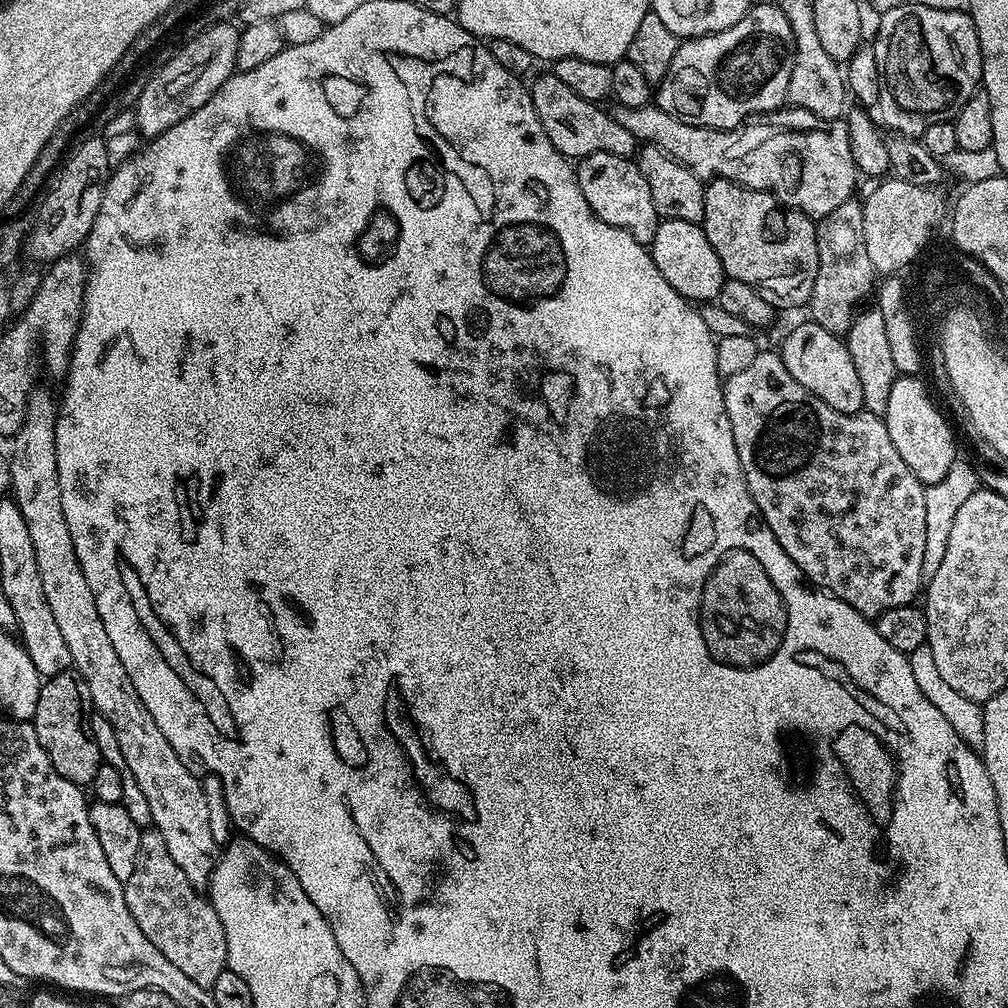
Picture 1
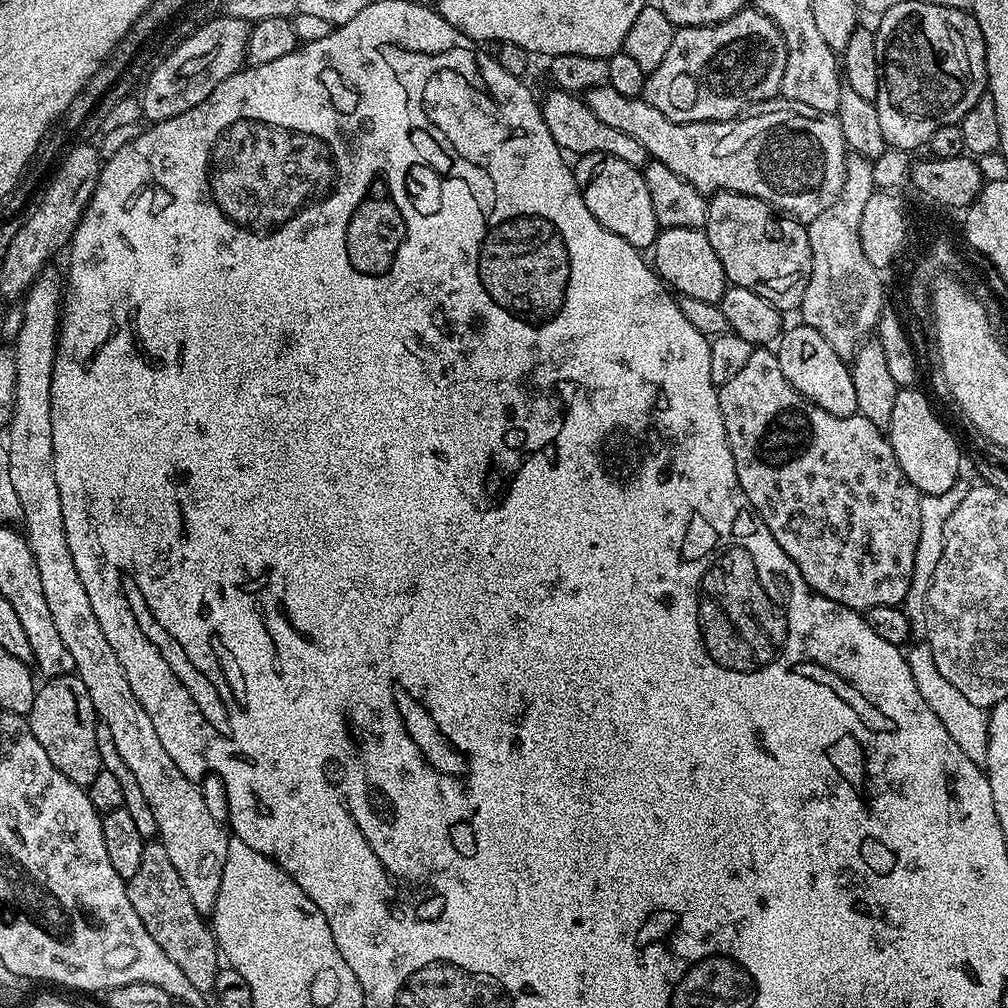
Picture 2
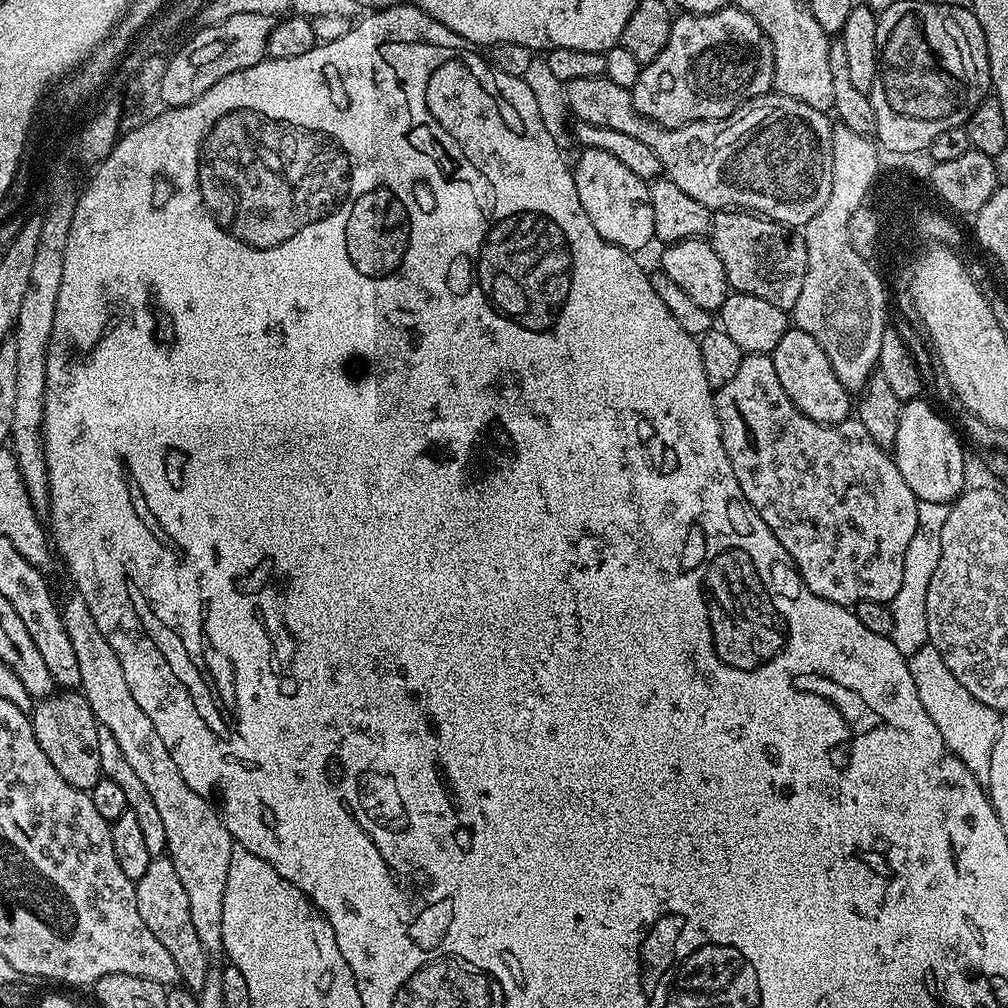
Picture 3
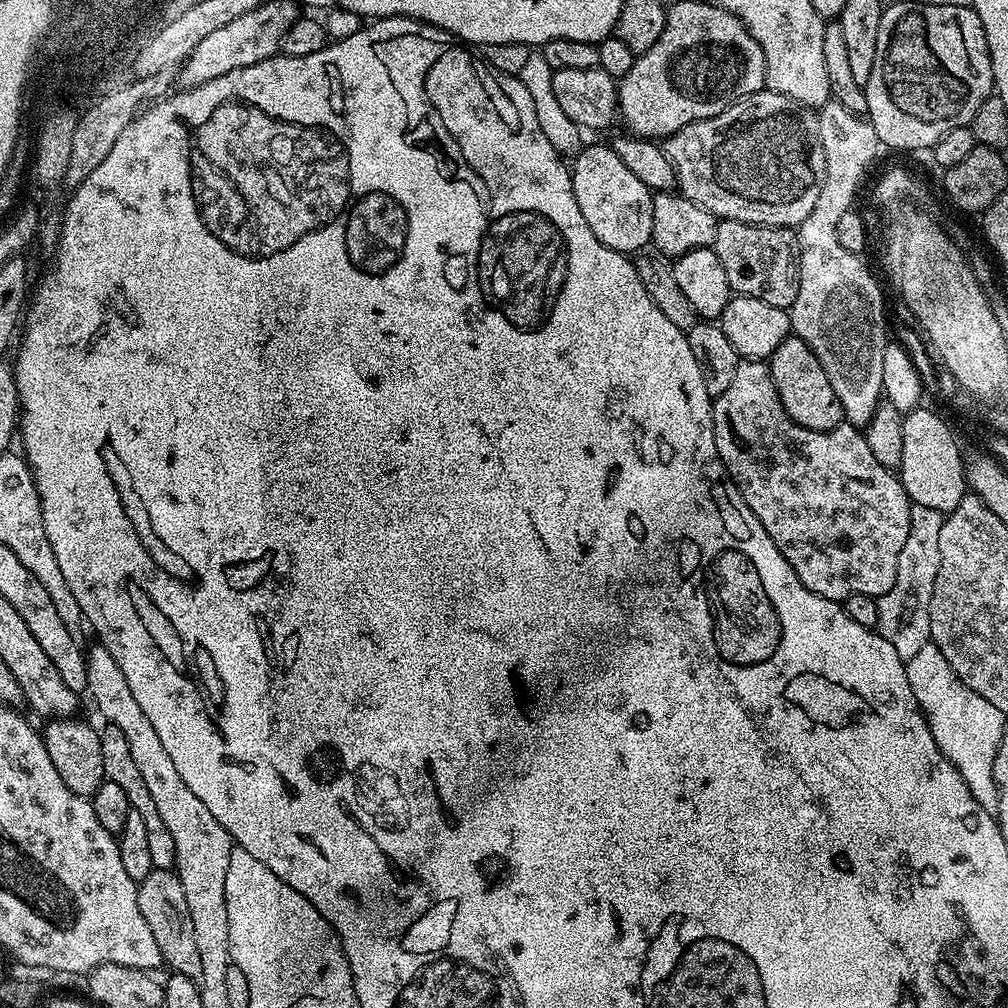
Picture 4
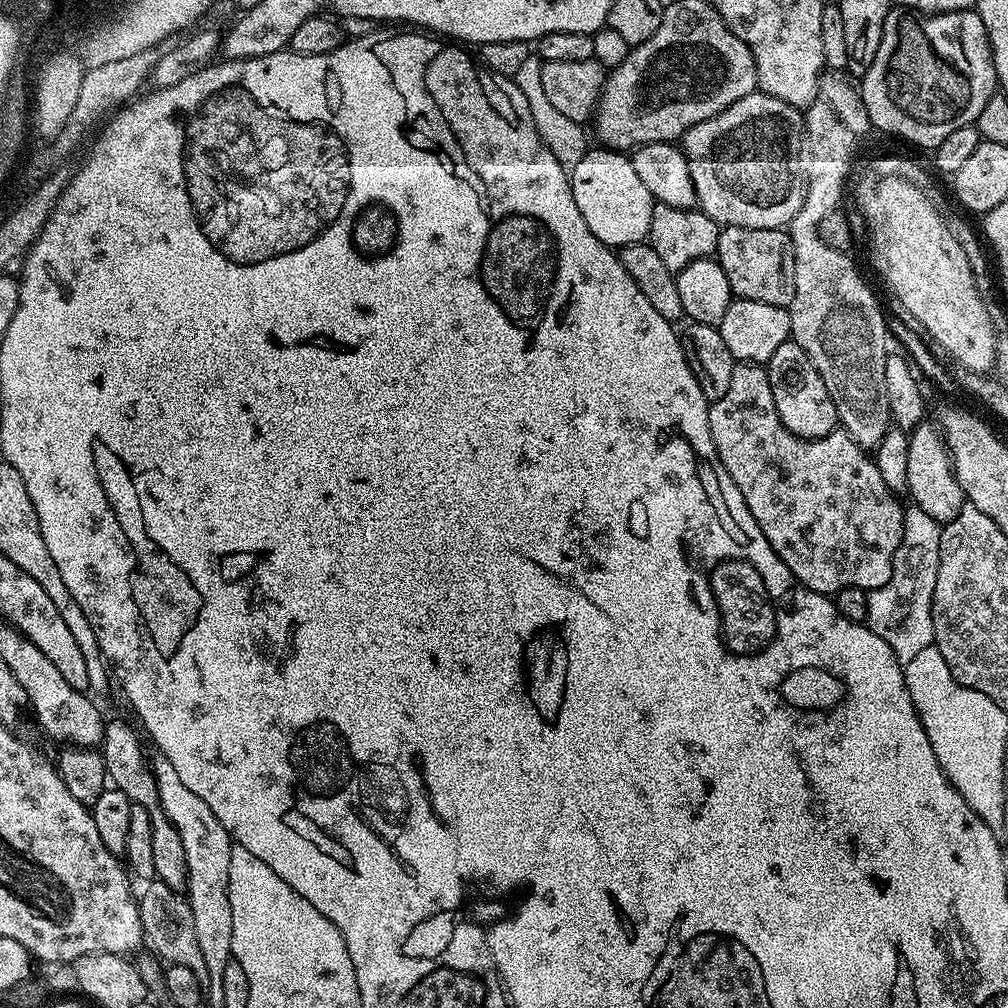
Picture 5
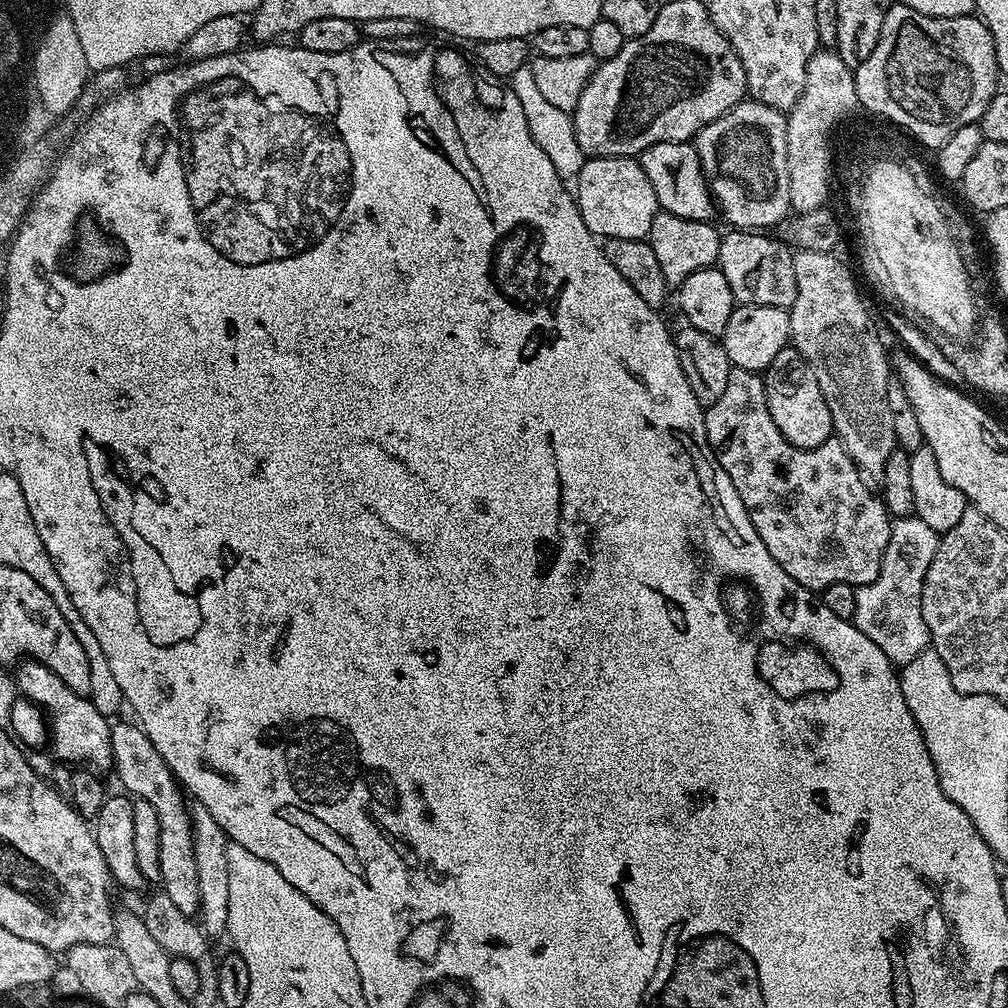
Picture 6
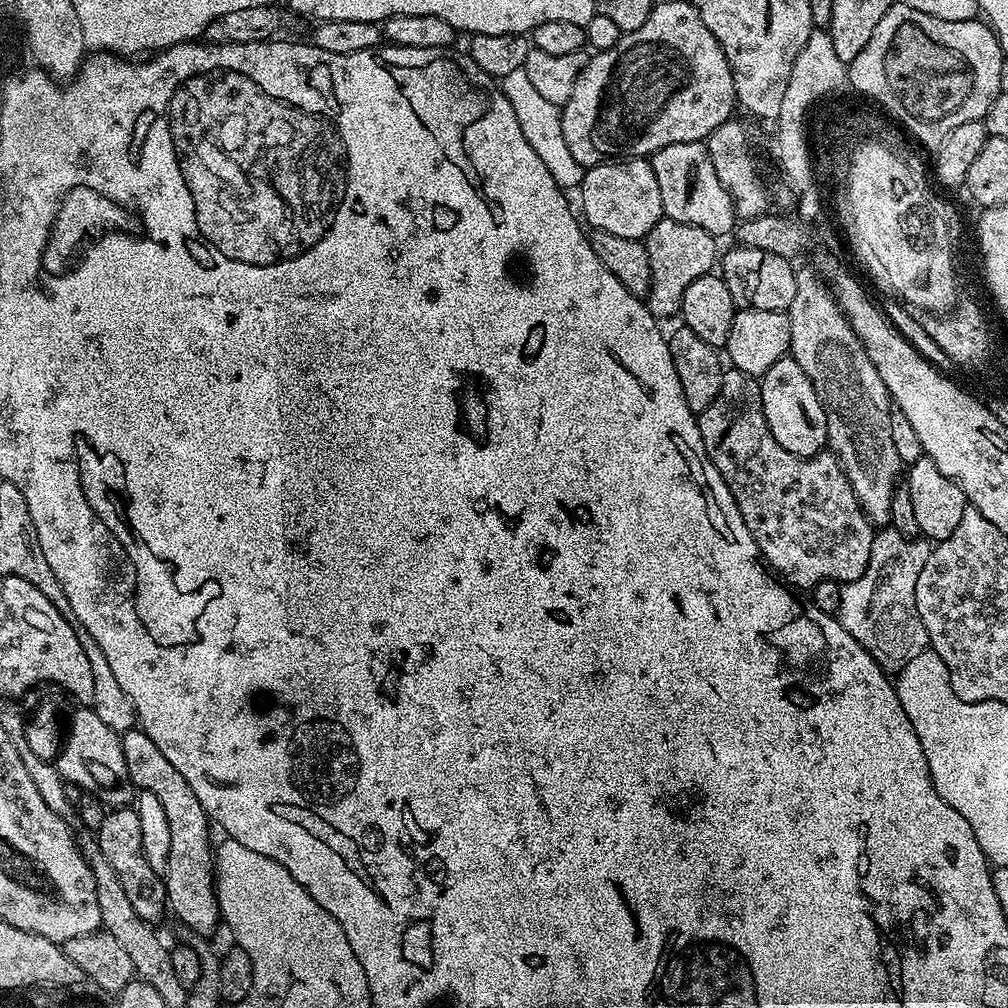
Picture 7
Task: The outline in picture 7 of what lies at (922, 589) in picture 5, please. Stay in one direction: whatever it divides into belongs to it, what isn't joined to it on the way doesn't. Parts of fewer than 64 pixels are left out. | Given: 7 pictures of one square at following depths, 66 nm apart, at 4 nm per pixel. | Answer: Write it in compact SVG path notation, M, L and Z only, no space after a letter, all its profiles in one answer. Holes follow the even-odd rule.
M896 531L891 537L892 540L877 539L862 578L843 585L838 619L880 668L889 674L899 674L906 662L918 658L929 647L926 626L922 626L916 605L916 587L918 574L926 566L930 544L927 539L912 539Z

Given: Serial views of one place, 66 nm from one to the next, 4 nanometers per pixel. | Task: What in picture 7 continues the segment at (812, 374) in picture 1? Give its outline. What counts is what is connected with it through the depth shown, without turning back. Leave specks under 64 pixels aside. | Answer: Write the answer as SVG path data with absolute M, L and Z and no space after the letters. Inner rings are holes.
M792 355L774 362L774 366L764 372L760 389L766 426L770 426L770 434L774 434L778 446L783 446L785 450L790 450L790 454L799 456L817 456L825 451L828 443L826 410L822 402L818 402L812 379L808 377L806 370L802 370L802 366L798 366Z

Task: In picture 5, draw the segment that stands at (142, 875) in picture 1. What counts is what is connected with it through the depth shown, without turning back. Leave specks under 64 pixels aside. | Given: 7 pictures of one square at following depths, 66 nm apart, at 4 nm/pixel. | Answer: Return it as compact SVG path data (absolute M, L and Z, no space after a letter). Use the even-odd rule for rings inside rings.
M155 879L143 885L144 893L139 893L138 907L144 931L144 944L151 955L159 958L165 965L177 964L194 970L201 982L207 981L206 962L194 934L194 914L190 914L188 897L184 892L176 892L166 886L164 880Z

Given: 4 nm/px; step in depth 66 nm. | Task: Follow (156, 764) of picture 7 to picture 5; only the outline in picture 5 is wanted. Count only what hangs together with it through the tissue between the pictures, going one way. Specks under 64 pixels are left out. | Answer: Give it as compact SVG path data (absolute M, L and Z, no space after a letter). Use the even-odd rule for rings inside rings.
M109 719L104 726L104 739L98 745L98 751L104 758L104 769L108 772L111 787L125 792L133 804L140 804L150 814L150 830L153 835L154 870L156 879L164 880L176 892L184 892L188 886L186 874L186 850L182 850L182 838L178 838L178 830L174 830L174 822L166 818L166 810L162 810L162 802L158 798L158 790L154 782L154 774L150 767L149 757L144 757L144 748L140 745L139 736L124 720Z

